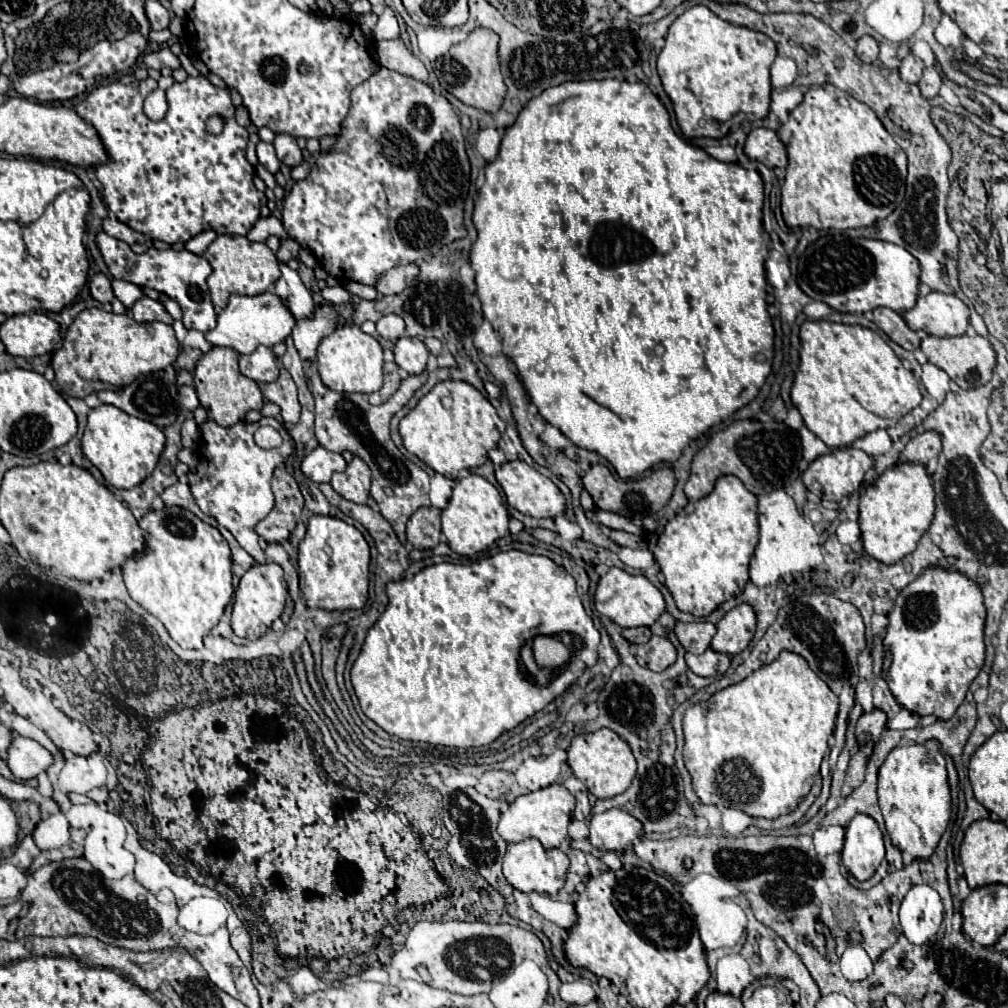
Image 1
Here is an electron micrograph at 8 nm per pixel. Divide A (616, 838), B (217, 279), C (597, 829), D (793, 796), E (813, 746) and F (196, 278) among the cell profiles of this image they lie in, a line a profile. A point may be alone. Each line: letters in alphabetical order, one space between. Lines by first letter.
A C
B
D E
F

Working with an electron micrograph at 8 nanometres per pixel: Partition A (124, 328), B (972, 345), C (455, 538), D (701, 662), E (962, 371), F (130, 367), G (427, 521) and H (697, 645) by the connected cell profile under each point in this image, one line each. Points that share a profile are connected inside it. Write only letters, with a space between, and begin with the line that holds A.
A F
B E
C
D
G
H

